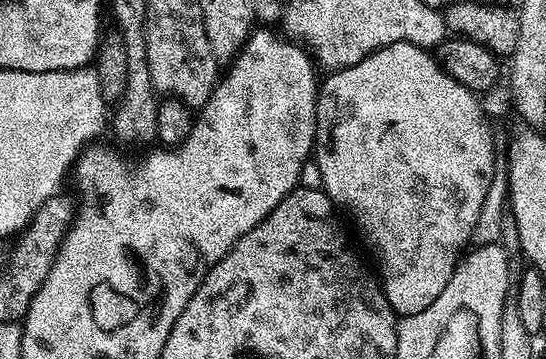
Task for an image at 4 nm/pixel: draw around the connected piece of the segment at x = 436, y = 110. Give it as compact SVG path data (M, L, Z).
M403 41L390 47L382 47L374 51L366 59L354 63L345 69L338 69L327 74L328 78L321 80L316 95L316 143L314 146L314 165L320 172L319 184L322 186L333 205L344 209L356 220L360 233L372 244L376 252L376 261L380 264L378 277L384 286L384 294L390 303L393 313L400 317L409 317L418 311L426 311L446 283L450 283L456 263L465 252L468 240L480 221L480 212L488 201L488 192L492 189L492 180L496 177L496 145L492 142L492 129L488 126L488 117L480 106L481 99L475 92L469 90L458 79L450 76L440 65L440 62L429 50L419 49Z

